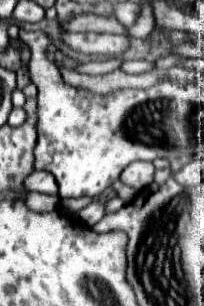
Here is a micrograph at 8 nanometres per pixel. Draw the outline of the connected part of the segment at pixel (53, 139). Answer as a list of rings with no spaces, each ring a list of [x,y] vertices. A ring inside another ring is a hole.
[[[20,32],[22,42],[32,50],[30,78],[38,86],[38,144],[34,150],[36,170],[54,174],[58,182],[58,198],[98,196],[120,172],[136,160],[178,158],[176,136],[168,116],[172,114],[172,94],[180,88],[174,82],[158,82],[144,90],[124,88],[110,94],[96,94],[86,88],[76,88],[60,78],[60,70],[48,64],[44,50],[50,44],[46,32]]]

